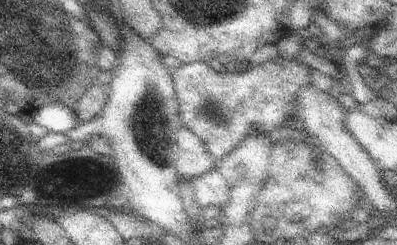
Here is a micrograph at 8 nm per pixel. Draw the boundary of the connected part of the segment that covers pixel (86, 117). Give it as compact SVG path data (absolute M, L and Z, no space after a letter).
M102 70L91 83L87 92L83 93L81 100L77 100L74 108L81 124L91 122L91 120L94 120L103 112L110 96L112 80L113 71L107 72Z

